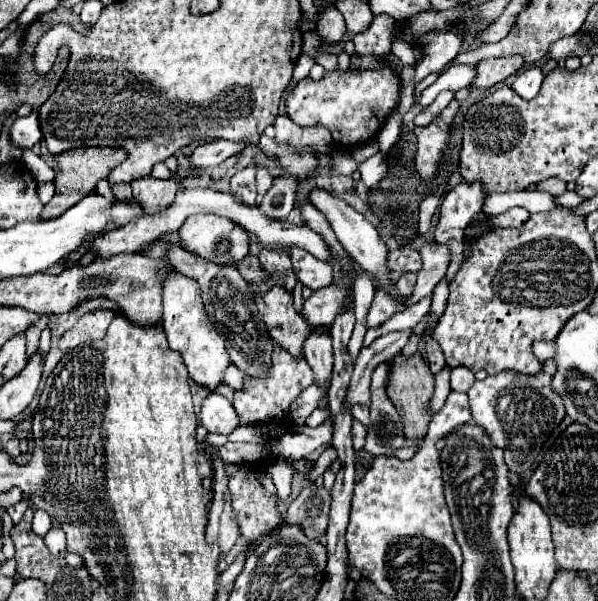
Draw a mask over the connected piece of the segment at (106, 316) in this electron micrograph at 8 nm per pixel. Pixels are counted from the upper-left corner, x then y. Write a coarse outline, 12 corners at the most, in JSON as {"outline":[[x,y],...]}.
{"outline":[[115,313],[83,315],[61,337],[61,349],[105,337]]}

